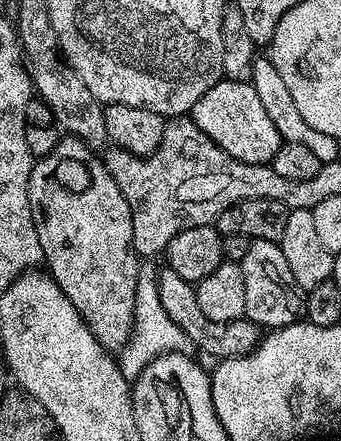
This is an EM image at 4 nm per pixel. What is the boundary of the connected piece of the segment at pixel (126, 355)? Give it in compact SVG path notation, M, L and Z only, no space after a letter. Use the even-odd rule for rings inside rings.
M142 265L139 269L137 294L135 295L134 326L127 343L120 349L118 355L119 369L128 383L134 383L149 362L167 352L177 352L192 355L195 347L190 338L179 326L169 318L165 308L161 306L160 291L157 290L158 271L156 267Z

